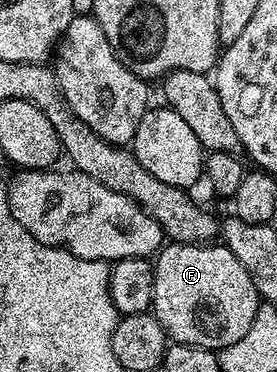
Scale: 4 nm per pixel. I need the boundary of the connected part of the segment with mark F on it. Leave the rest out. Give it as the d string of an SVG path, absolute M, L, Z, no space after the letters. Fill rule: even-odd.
M166 242L155 256L153 263L153 305L152 315L163 325L166 336L174 343L186 343L202 347L208 351L220 352L222 347L230 347L251 329L259 306L259 296L239 258L224 245L213 243Z

